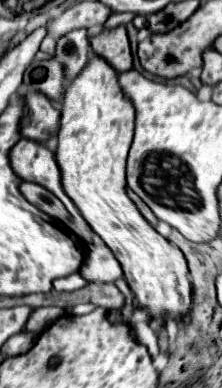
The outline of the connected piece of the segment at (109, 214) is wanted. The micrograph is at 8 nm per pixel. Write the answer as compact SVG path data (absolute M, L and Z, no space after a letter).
M92 55L90 65L68 85L64 95L64 107L60 115L60 131L58 131L58 149L56 161L62 171L62 185L66 195L74 201L80 213L86 217L88 225L102 237L102 241L112 249L116 259L122 265L124 277L130 289L136 293L136 301L142 309L148 311L154 319L164 319L168 313L178 317L186 315L190 309L190 273L186 267L186 259L178 247L172 247L168 239L164 239L136 209L136 205L126 195L126 155L134 135L134 109L128 105L128 99L120 93L118 73L108 67L106 61Z

